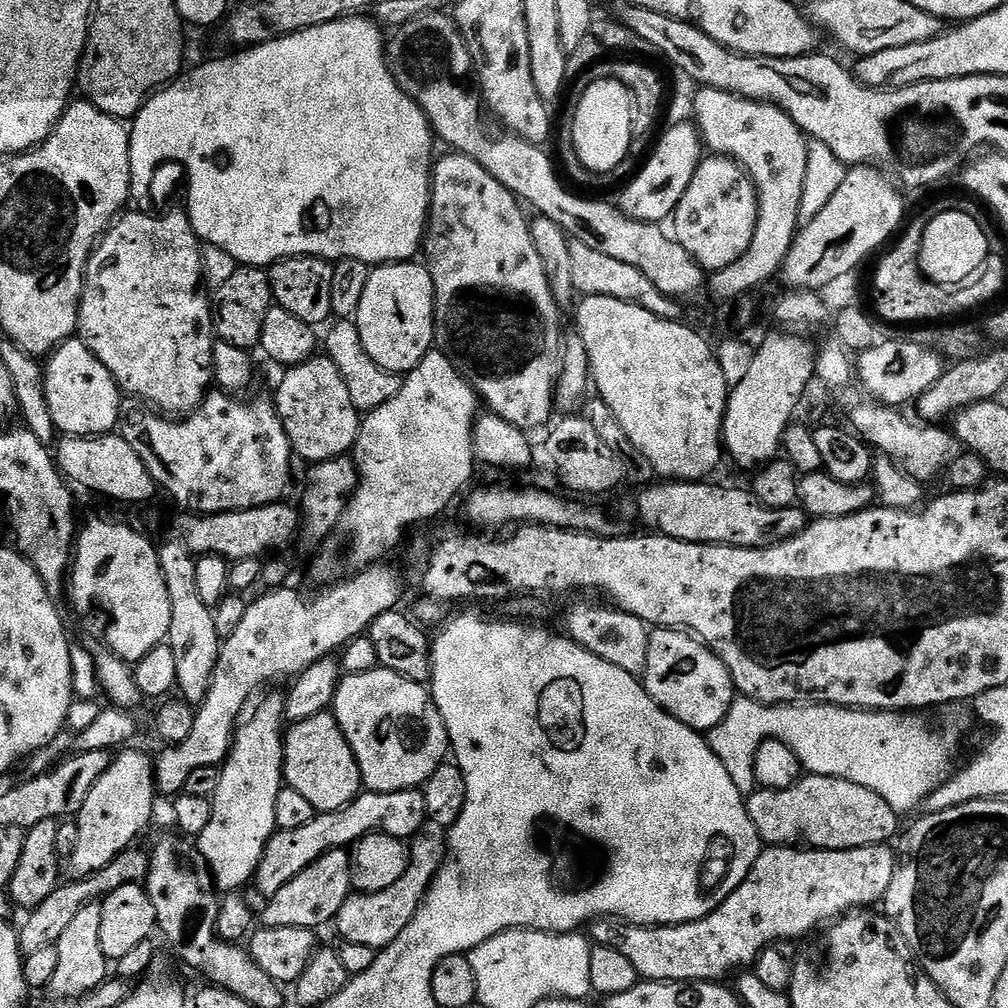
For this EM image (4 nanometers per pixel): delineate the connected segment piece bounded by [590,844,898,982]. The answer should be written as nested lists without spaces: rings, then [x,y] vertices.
[[[888,844],[829,852],[805,850],[800,846],[768,846],[761,851],[748,877],[712,913],[701,920],[671,926],[645,926],[629,924],[619,918],[597,918],[590,924],[590,940],[593,945],[610,946],[618,950],[618,954],[624,955],[634,965],[637,977],[645,980],[720,982],[728,978],[724,976],[731,972],[739,973],[744,968],[743,964],[755,965],[760,953],[777,942],[792,942],[788,940],[795,936],[807,937],[811,928],[819,929],[825,922],[835,921],[847,912],[879,905],[890,890],[898,859],[897,853],[890,849]]]

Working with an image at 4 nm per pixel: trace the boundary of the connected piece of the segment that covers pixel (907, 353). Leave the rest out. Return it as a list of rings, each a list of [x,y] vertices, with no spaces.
[[[911,338],[888,340],[885,344],[884,341],[877,342],[858,356],[858,384],[869,392],[865,393],[873,401],[889,406],[904,406],[907,400],[919,401],[945,371],[946,364],[939,352],[915,344]]]

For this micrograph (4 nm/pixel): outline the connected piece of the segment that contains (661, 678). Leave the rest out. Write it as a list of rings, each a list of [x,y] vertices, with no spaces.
[[[653,627],[649,631],[642,683],[650,698],[654,698],[662,710],[701,734],[707,734],[711,728],[718,726],[718,722],[722,722],[722,718],[726,718],[733,700],[738,696],[726,665],[707,648],[703,640],[679,628]]]

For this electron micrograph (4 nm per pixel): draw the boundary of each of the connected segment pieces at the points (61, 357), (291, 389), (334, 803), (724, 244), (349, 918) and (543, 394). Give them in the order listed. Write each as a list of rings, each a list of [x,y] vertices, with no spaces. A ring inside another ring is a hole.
[[[79,338],[65,340],[47,357],[44,390],[50,418],[54,418],[57,433],[64,436],[103,436],[111,433],[122,419],[122,393],[115,378]]]
[[[317,354],[311,360],[291,365],[285,372],[288,373],[281,378],[280,385],[276,388],[274,403],[292,443],[293,453],[299,459],[301,456],[302,459],[308,460],[307,462],[333,460],[349,455],[355,449],[356,439],[360,437],[362,416],[356,411],[354,402],[350,402],[350,390],[346,390],[346,382],[342,374],[338,374],[338,366],[334,366],[327,354]]]
[[[331,711],[314,714],[300,724],[292,724],[284,737],[284,784],[298,790],[307,798],[317,813],[333,812],[344,808],[362,791],[360,767],[346,742],[346,734],[338,726]]]
[[[709,155],[701,159],[690,186],[686,186],[686,194],[682,194],[678,202],[674,213],[674,238],[696,259],[705,273],[722,270],[746,254],[760,217],[759,201],[751,178],[736,161],[727,156]]]
[[[421,834],[411,841],[406,874],[402,874],[402,878],[398,878],[398,882],[390,886],[390,890],[349,895],[334,921],[334,928],[340,931],[341,941],[358,942],[361,946],[379,950],[388,947],[394,942],[394,938],[398,938],[398,934],[402,934],[402,930],[406,930],[446,855],[445,841],[441,837],[439,840],[436,836],[428,835]]]
[[[459,154],[448,155],[452,156],[444,156],[441,160],[439,157],[432,165],[432,201],[428,207],[428,223],[422,241],[422,260],[434,282],[434,294],[436,295],[436,305],[434,306],[435,347],[443,352],[444,357],[456,367],[460,377],[474,389],[477,397],[483,403],[484,400],[488,403],[487,411],[491,415],[501,416],[506,422],[525,430],[540,428],[548,419],[550,419],[549,421],[553,419],[552,408],[554,409],[556,379],[560,376],[560,358],[566,339],[564,324],[560,321],[562,309],[554,298],[550,282],[547,281],[542,258],[538,256],[534,238],[529,232],[530,220],[529,217],[524,217],[525,209],[522,207],[521,201],[517,200],[516,195],[510,190],[506,190],[506,186],[502,186],[502,182],[498,182],[492,177],[481,164],[474,162],[474,158]]]

